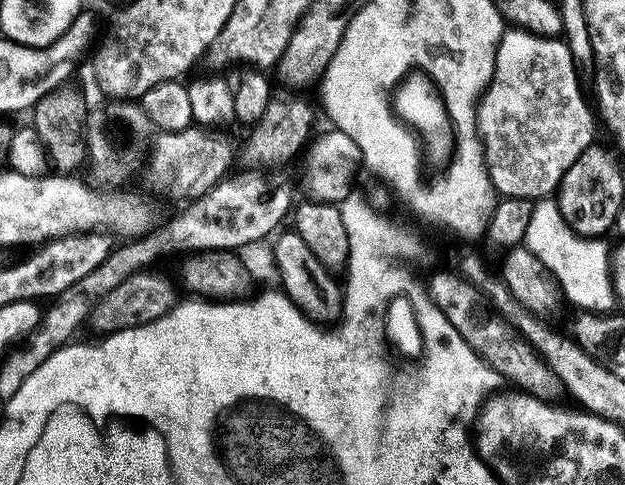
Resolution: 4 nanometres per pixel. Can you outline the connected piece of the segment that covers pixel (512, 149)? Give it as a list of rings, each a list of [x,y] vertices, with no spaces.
[[[523,30],[505,31],[496,51],[492,80],[476,106],[477,129],[484,147],[484,161],[492,185],[501,197],[533,202],[551,197],[559,189],[566,170],[574,166],[578,154],[593,144],[595,136],[592,135],[596,132],[596,124],[584,101],[580,82],[578,65],[563,39],[536,36],[533,32]]]

